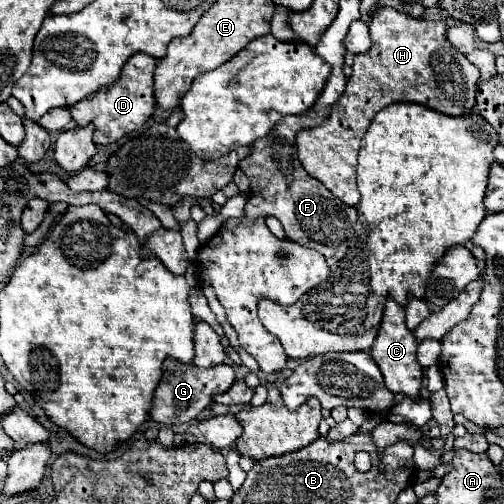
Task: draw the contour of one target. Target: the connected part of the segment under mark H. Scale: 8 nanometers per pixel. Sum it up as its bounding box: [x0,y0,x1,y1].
[297,7,479,207]

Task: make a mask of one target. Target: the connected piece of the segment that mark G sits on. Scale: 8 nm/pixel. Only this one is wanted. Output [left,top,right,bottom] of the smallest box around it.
[151,359,235,425]

